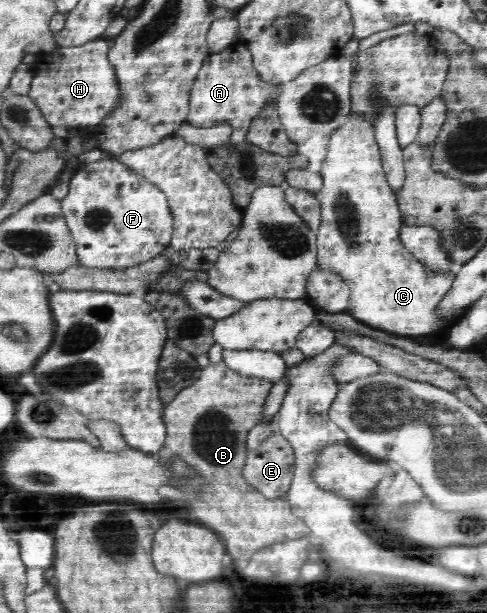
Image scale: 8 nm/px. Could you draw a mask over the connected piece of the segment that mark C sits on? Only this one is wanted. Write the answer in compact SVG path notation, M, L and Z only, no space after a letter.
M351 113L347 123L331 135L327 145L328 152L320 169L323 186L316 197L321 205L321 224L316 231L317 267L322 271L337 273L350 286L346 314L371 328L404 335L406 338L434 334L446 325L453 325L458 317L452 315L441 319L434 310L453 284L455 270L436 273L433 269L427 269L402 243L401 211L383 170L374 124L359 113Z

